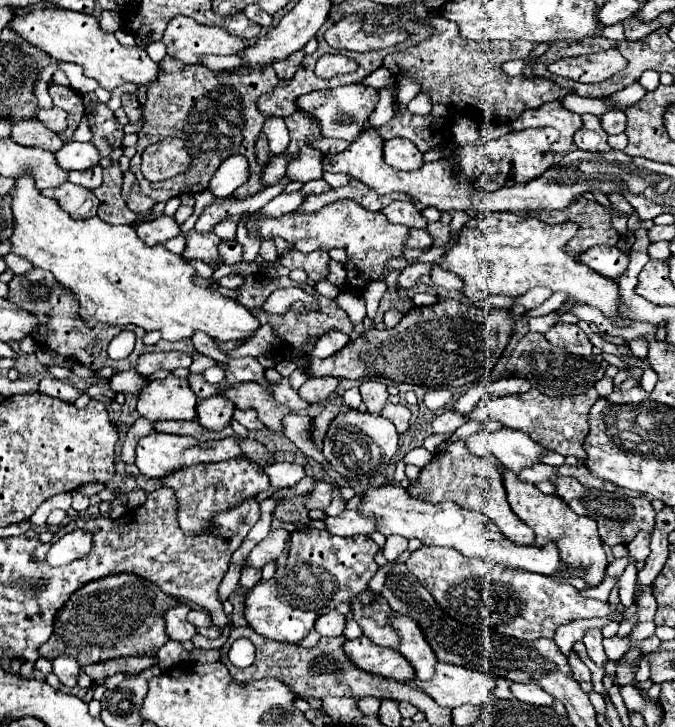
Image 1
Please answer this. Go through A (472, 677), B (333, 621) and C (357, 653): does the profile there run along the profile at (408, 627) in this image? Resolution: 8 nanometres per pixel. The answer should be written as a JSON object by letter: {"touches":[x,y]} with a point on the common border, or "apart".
{"A":{"touches":[431,677]},"B":"apart","C":{"touches":[407,661]}}

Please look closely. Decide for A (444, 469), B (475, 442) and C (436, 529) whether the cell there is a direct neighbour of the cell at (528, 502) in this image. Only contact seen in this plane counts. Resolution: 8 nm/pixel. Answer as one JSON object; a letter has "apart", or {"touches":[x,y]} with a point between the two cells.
{"A":{"touches":[512,509]},"B":{"touches":[508,470]},"C":{"touches":[560,558]}}

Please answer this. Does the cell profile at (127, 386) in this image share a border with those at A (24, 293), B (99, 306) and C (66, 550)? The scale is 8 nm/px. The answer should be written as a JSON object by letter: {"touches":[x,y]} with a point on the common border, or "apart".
{"A":{"touches":[126,370]},"B":"apart","C":"apart"}

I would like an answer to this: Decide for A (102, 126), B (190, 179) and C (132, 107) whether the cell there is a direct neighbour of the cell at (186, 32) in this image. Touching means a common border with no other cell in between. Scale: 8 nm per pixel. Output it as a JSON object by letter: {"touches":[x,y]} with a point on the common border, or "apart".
{"A":"apart","B":{"touches":[181,61]},"C":"apart"}

